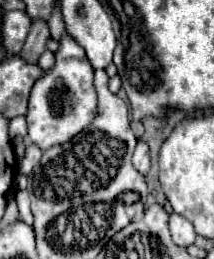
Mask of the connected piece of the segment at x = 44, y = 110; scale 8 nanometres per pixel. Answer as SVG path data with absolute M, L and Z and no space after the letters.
M61 37L61 47L57 51L57 63L53 69L45 71L43 77L33 85L31 89L31 97L29 97L29 111L27 111L27 125L29 125L29 141L35 143L37 147L41 147L43 151L47 147L59 145L59 143L67 143L69 139L73 139L79 131L83 131L91 119L97 113L97 95L93 89L93 67L87 61L85 51L71 39L71 37Z

